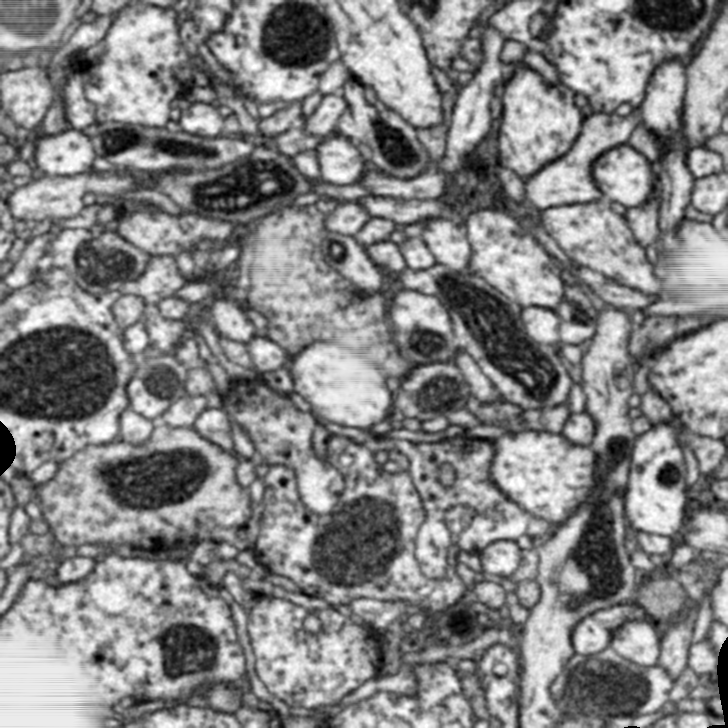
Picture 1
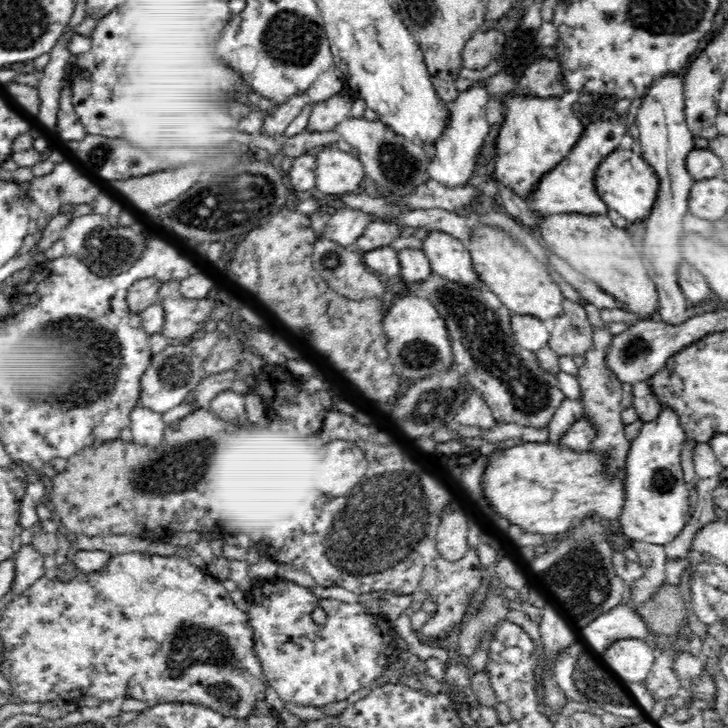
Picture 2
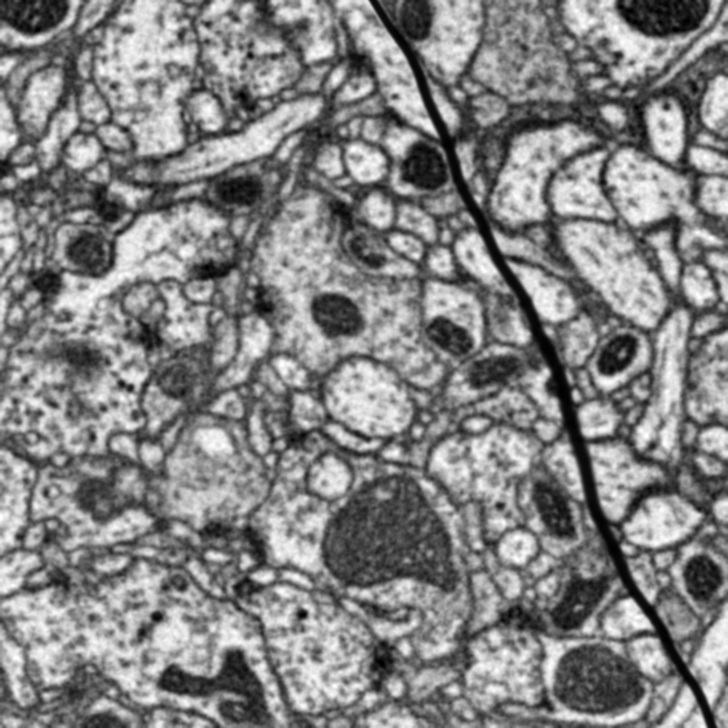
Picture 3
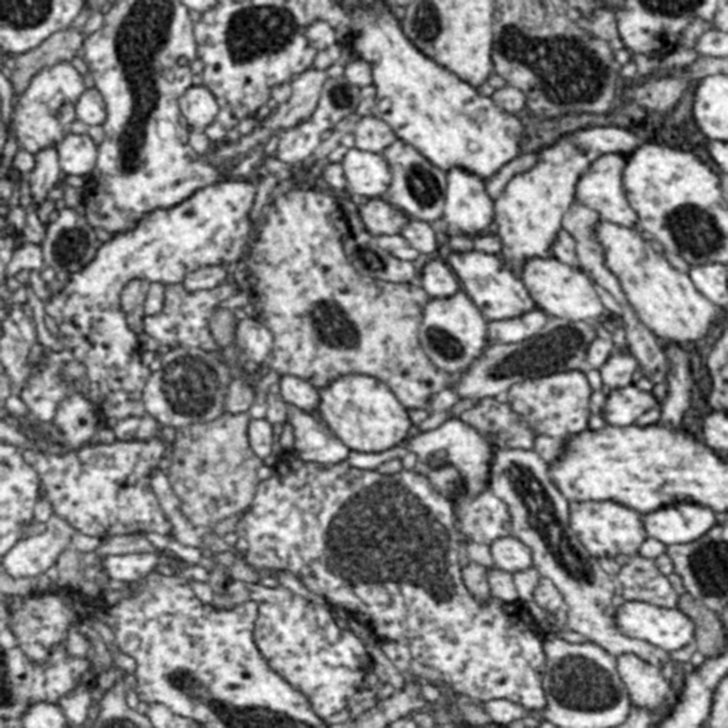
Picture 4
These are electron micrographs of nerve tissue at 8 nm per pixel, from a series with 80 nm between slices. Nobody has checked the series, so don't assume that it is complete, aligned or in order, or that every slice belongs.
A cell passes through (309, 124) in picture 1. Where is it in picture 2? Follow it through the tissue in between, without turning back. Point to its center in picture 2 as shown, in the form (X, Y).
(325, 116)

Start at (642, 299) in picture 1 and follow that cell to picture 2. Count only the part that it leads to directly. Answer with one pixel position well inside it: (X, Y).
(586, 289)

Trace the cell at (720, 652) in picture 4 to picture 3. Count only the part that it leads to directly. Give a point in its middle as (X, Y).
(682, 624)

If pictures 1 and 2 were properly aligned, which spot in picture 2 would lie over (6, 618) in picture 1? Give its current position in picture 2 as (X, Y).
(10, 614)

